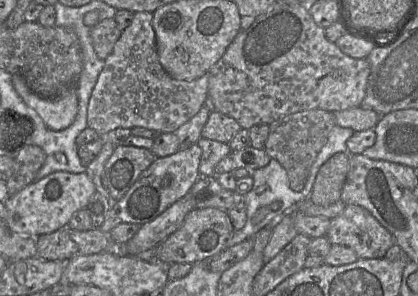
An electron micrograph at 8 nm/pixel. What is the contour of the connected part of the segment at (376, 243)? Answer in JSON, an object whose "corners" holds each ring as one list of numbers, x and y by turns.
{"corners":[[347,205,339,216,332,219,325,237,331,245,351,248,358,259,383,258,387,251,396,244,392,234,368,210,358,205]]}

